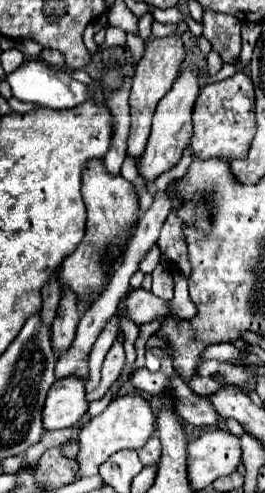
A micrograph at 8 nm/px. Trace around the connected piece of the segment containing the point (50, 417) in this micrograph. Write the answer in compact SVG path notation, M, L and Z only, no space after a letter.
M64 377L52 385L44 403L44 431L56 431L78 423L88 409L84 399L84 381L76 377Z

